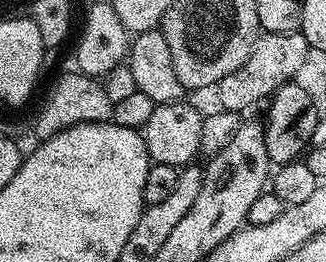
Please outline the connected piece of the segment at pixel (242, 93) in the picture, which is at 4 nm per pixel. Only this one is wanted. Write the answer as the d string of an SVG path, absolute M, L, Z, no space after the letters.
M300 32L259 33L256 44L252 44L252 52L248 52L248 60L244 60L236 72L228 72L224 80L212 87L212 94L218 97L217 105L223 110L241 115L242 110L252 109L257 102L265 103L285 82L294 81L309 49L308 40Z

